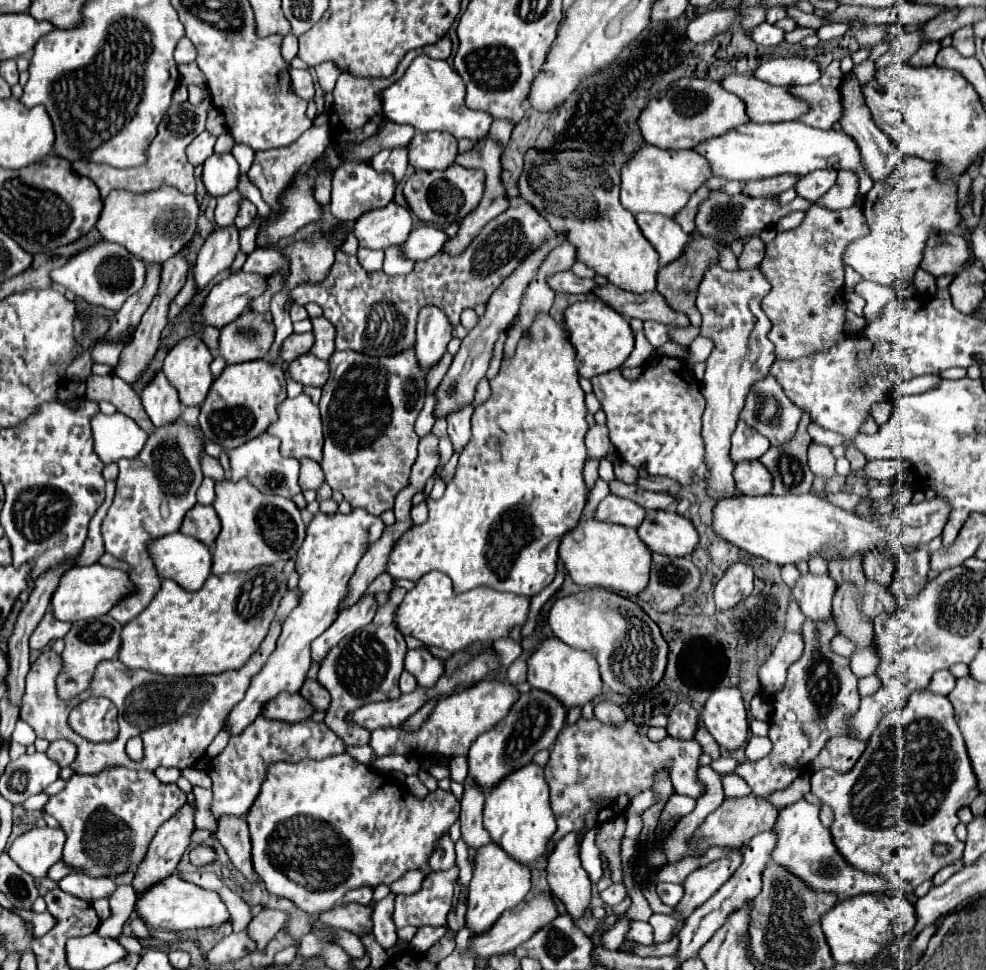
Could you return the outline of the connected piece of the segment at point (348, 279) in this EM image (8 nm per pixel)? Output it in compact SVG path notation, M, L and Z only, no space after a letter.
M519 200L511 204L509 210L489 220L483 226L483 230L475 236L475 240L463 250L463 254L451 256L447 252L439 252L427 258L425 262L415 262L413 272L405 276L387 276L383 270L367 272L363 270L363 266L359 266L357 256L349 256L343 250L337 250L335 262L327 278L317 284L299 284L297 288L291 290L291 300L301 306L315 302L323 308L323 316L329 322L333 322L333 326L337 328L337 340L335 340L337 350L355 350L359 354L377 356L377 358L399 354L415 344L415 322L423 306L439 306L439 310L447 314L451 326L453 328L459 326L459 314L467 308L487 304L487 298L491 298L491 294L517 270L517 266L523 264L523 258L527 258L531 250L539 250L539 246L543 246L543 242L551 238L551 234L553 230L549 228L547 220L543 220L543 216L539 216L539 212L531 204Z

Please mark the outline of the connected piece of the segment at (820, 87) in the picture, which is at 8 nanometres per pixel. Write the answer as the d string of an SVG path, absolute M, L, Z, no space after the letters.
M839 60L831 62L819 82L807 86L789 86L791 94L799 94L799 98L807 98L811 102L811 110L797 118L807 126L815 126L819 130L829 130L843 116L843 106L839 102L839 90L843 84L843 74L839 70Z

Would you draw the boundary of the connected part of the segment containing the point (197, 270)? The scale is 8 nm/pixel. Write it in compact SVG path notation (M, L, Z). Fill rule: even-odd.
M219 228L209 234L203 248L199 250L195 268L193 268L193 280L195 280L195 294L201 292L213 276L217 276L221 270L227 270L239 252L239 240L237 240L237 228Z

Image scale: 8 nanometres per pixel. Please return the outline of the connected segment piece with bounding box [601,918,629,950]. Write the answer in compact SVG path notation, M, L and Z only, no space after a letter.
M625 918L617 920L617 924L615 924L609 932L603 934L601 946L607 948L607 950L617 950L617 948L623 944L623 936L625 936L625 926L627 926L627 922L629 922L629 920L625 920Z

